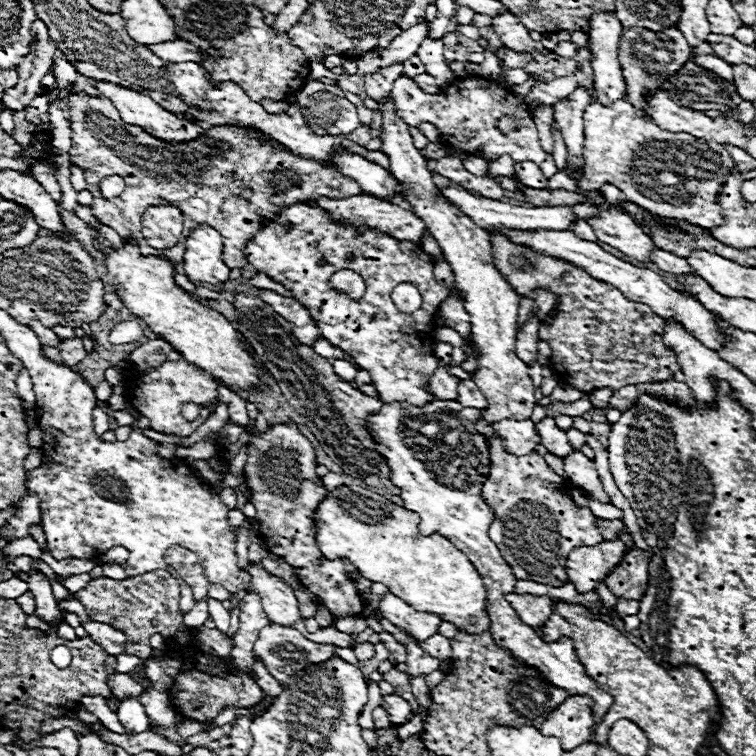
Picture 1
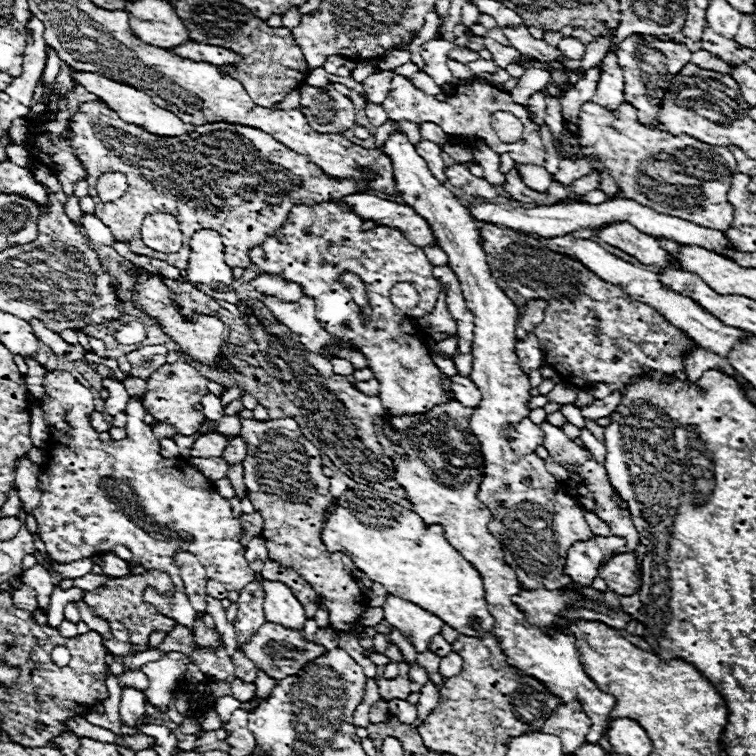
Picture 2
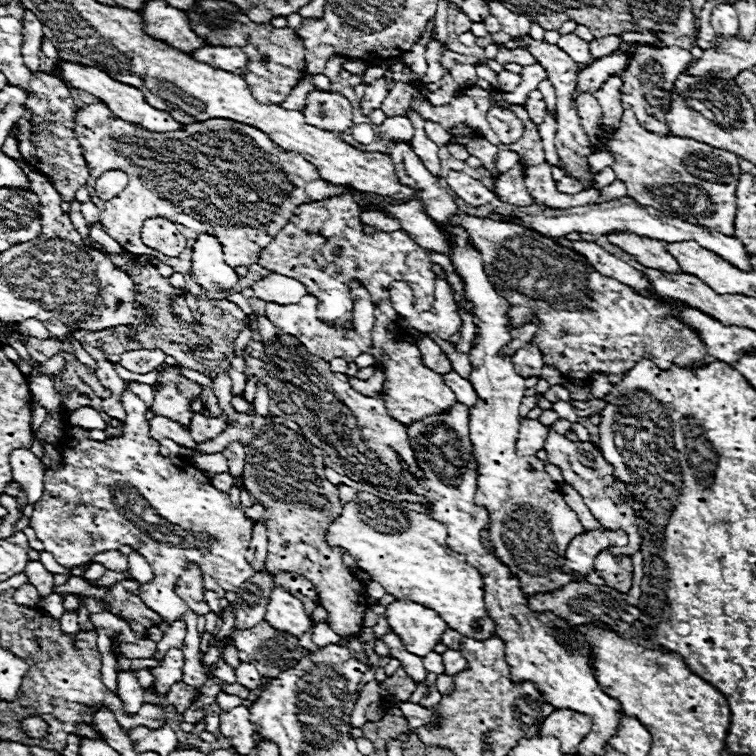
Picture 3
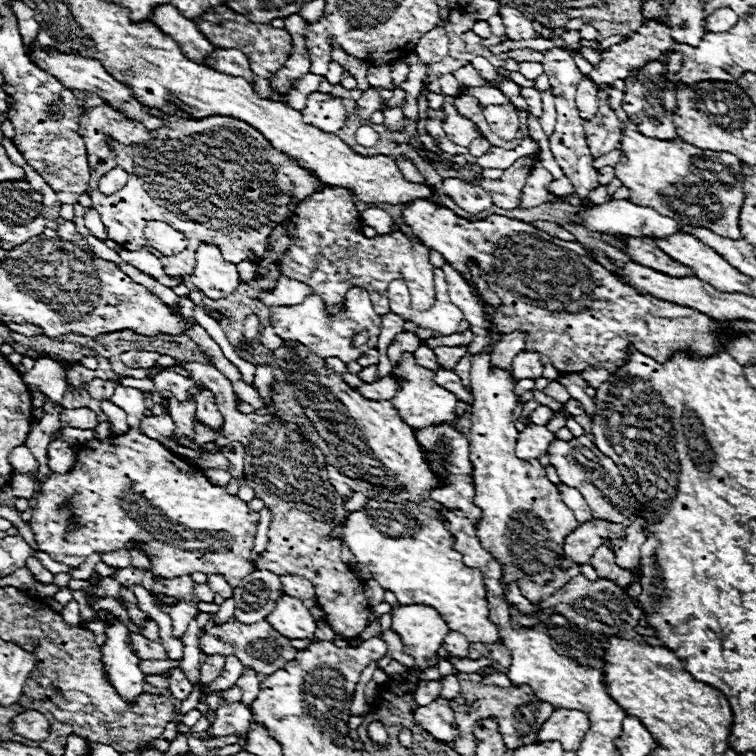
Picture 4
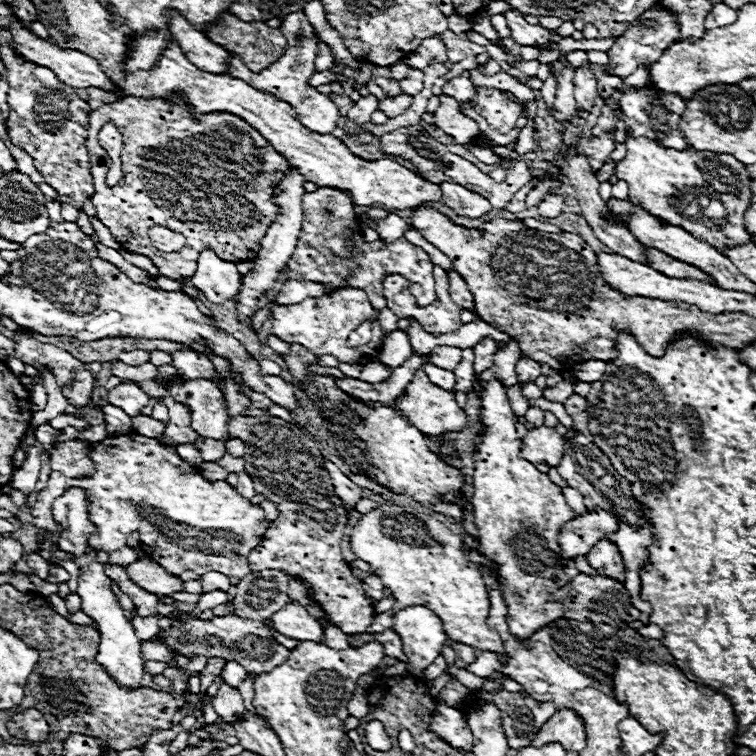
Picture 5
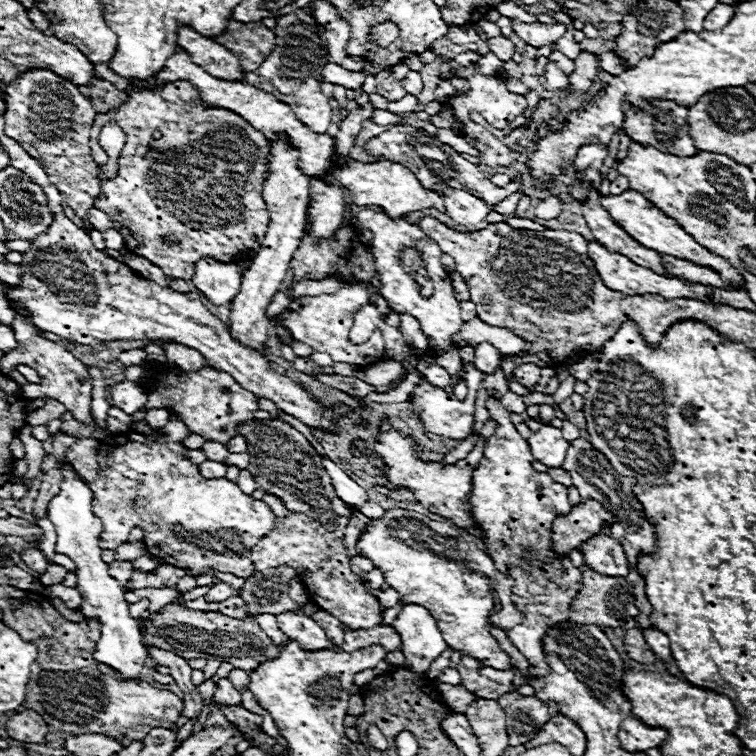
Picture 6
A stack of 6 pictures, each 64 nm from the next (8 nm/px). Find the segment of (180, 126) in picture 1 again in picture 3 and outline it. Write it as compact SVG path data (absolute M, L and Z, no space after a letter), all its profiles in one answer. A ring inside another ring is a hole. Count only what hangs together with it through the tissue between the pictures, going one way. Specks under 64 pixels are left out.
M60 60L56 64L56 76L66 86L78 88L78 90L84 90L84 92L90 92L92 96L100 98L122 120L128 120L132 124L140 124L142 128L148 128L150 132L172 132L172 130L178 130L180 128L180 122L176 122L170 114L152 108L136 88L132 88L128 84L122 84L118 80L112 80L106 72L102 72L96 66L84 66L84 64L74 64L74 62L68 62L68 60Z

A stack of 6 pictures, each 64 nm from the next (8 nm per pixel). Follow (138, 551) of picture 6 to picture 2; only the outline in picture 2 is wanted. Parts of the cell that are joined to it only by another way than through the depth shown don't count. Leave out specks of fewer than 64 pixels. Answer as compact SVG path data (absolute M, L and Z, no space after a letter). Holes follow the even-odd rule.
M106 552L106 554L98 556L98 560L100 560L100 566L102 566L102 572L104 574L110 574L110 576L120 578L120 576L126 576L130 572L128 570L128 562L122 560L122 558L118 558L112 552Z

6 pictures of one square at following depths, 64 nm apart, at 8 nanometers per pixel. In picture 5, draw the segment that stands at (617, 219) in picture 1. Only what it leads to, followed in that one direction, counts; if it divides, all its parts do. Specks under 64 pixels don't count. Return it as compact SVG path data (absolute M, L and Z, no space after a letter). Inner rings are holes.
M646 248L646 250L650 254L650 266L658 268L658 272L666 272L666 276L682 276L682 278L694 278L694 280L704 280L708 284L714 284L714 280L710 280L706 272L690 264L682 264L680 260L674 260L672 256L666 256L664 252L658 252L654 248Z

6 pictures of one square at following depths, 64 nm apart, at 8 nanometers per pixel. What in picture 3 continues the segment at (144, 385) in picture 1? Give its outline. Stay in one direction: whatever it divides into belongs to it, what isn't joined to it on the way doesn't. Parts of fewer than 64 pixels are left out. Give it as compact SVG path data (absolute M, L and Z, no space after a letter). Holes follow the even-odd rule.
M164 370L160 372L158 380L164 386L154 392L154 404L150 410L156 416L172 418L190 430L192 412L188 412L188 406L196 396L200 396L202 388L196 382L184 378L178 370Z

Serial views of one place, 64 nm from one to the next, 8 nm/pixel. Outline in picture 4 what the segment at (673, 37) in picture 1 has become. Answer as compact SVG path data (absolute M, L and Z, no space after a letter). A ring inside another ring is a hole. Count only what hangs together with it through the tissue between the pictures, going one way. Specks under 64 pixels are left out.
M664 52L656 62L646 64L644 68L634 70L624 82L626 82L626 90L624 90L624 98L622 98L622 108L626 110L628 118L636 124L636 130L642 132L644 136L654 136L658 140L678 140L676 128L672 124L672 114L676 112L678 104L676 104L676 90L668 88L662 82L662 60L668 58L668 76L672 78L680 64L682 64L682 54L680 52Z

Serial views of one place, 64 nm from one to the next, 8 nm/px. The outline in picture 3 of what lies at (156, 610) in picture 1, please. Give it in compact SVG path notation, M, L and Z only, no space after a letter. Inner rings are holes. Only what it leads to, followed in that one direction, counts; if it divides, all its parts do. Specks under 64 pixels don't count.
M122 580L114 584L104 600L110 604L108 610L112 614L120 614L128 620L136 636L146 636L146 630L160 622L160 616L140 600L136 580Z

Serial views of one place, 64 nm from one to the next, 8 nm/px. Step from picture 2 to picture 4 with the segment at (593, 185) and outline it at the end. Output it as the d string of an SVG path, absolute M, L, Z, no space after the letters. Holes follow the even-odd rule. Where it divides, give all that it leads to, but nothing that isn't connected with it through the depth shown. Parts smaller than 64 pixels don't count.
M562 176L562 178L558 178L558 180L552 180L552 182L548 184L548 190L550 190L552 194L556 194L556 196L564 196L564 194L572 194L572 192L574 192L574 188L572 188L572 184L566 180L566 176Z

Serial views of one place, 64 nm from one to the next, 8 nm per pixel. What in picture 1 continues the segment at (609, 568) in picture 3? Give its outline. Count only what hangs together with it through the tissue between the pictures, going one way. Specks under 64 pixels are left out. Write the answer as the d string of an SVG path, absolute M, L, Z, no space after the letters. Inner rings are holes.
M630 550L622 558L622 564L606 576L606 586L614 596L622 596L626 600L640 600L648 586L648 558L650 552Z

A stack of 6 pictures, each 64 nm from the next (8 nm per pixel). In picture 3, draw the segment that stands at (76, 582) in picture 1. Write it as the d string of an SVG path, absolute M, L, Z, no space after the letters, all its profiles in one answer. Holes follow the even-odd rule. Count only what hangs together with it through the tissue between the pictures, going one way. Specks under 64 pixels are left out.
M106 572L98 582L94 582L94 586L106 586L106 584L118 584L122 580L132 580L132 574L126 572Z

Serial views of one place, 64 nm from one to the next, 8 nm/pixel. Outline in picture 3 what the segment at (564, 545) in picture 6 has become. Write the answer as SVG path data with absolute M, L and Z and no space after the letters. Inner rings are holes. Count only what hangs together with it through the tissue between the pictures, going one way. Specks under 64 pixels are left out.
M586 530L582 536L574 536L566 548L566 560L572 562L576 576L588 574L594 568L594 558L608 546L628 544L624 530Z

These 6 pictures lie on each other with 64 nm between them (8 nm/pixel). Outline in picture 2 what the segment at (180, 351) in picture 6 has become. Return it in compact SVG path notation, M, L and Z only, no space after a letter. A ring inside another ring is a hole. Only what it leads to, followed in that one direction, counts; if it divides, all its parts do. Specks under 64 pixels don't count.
M240 418L240 438L244 438L244 442L248 446L258 448L260 458L266 458L272 464L260 464L260 470L252 470L252 486L248 488L248 498L254 504L256 510L262 512L264 518L264 540L266 540L266 548L268 548L268 558L272 562L278 562L284 568L292 568L294 572L298 572L306 582L310 582L310 586L316 590L316 594L320 596L320 604L328 608L330 612L330 628L334 628L336 632L350 632L350 628L360 620L360 616L366 610L366 600L362 590L358 588L356 580L344 570L342 566L342 554L334 552L330 554L326 550L326 546L322 544L322 528L326 524L326 512L334 512L336 508L336 498L330 494L330 482L328 478L322 474L322 458L320 458L320 450L302 436L300 426L292 420L292 418L280 418L280 420L246 420ZM214 434L214 438L198 438L192 446L192 452L190 456L196 456L196 458L212 458L212 456L218 456L224 452L226 444L230 440L224 436L224 434Z

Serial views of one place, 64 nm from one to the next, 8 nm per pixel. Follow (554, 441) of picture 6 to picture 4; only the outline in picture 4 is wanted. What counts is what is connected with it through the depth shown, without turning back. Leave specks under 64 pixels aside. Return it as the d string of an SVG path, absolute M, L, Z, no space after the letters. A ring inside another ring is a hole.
M528 424L526 430L518 436L516 456L524 460L530 460L530 458L538 460L542 454L548 454L550 440L556 440L556 434L550 432L546 426Z

